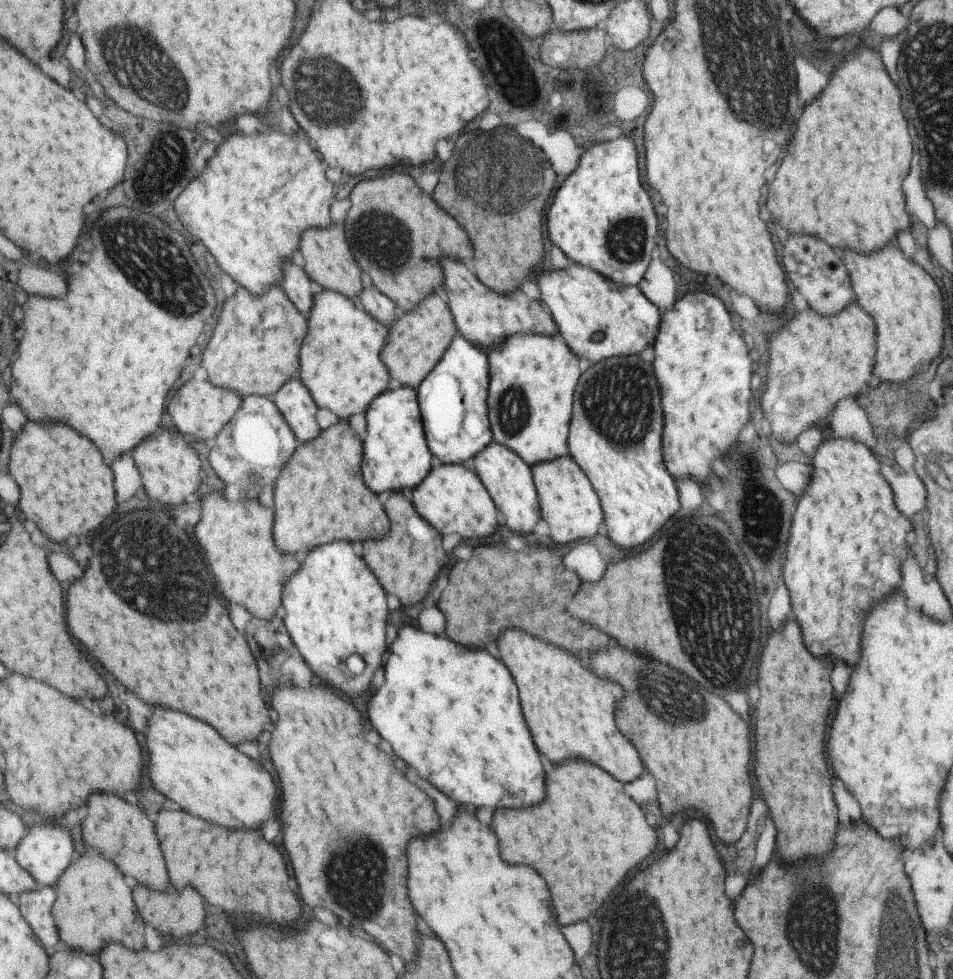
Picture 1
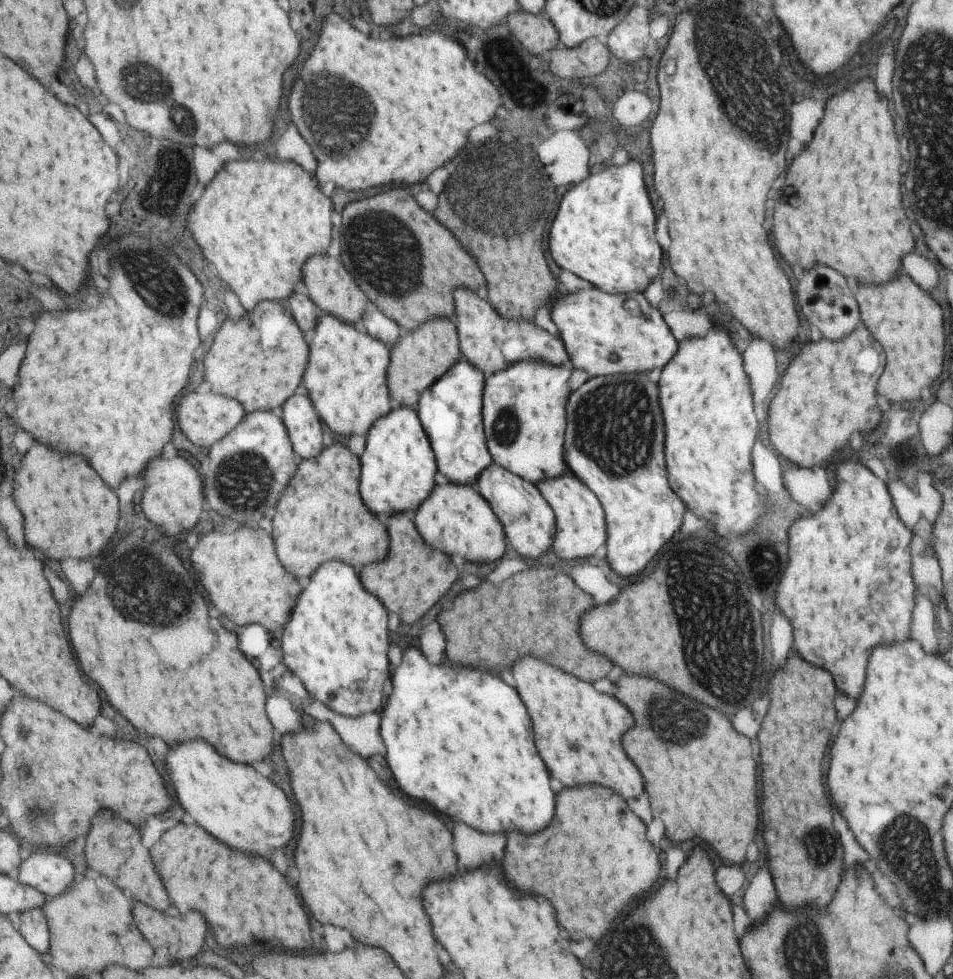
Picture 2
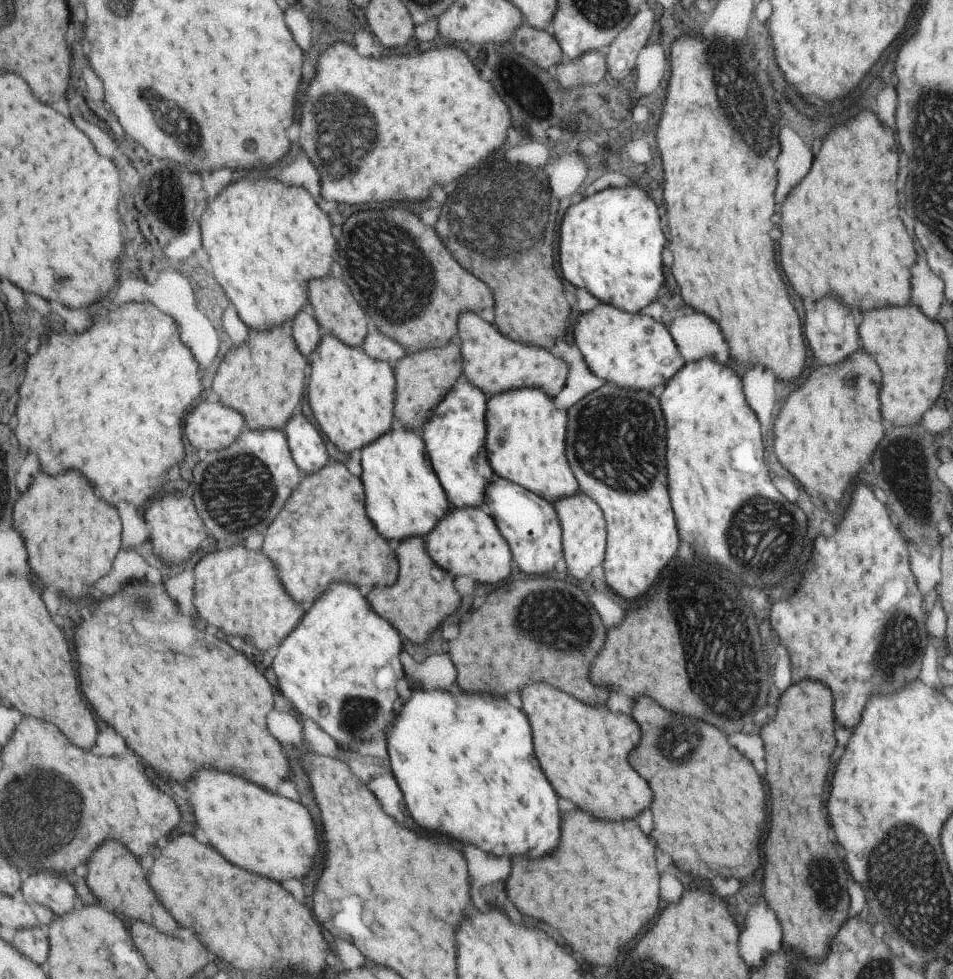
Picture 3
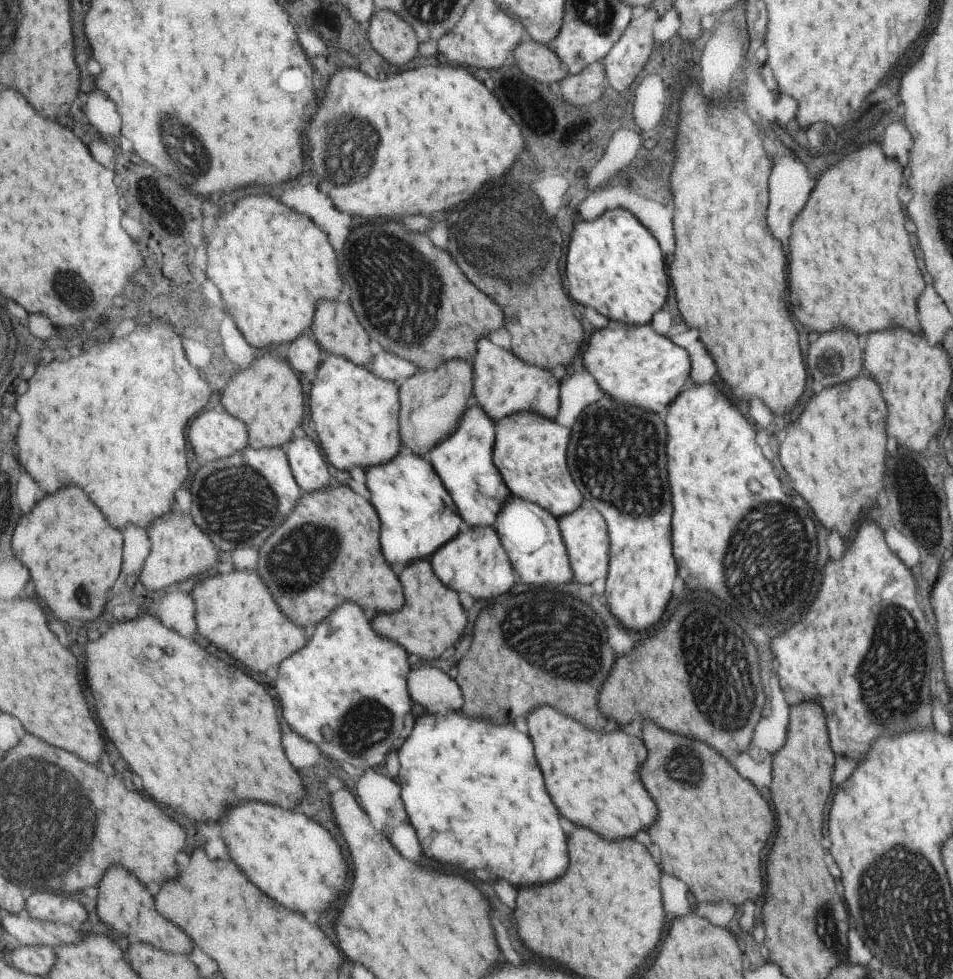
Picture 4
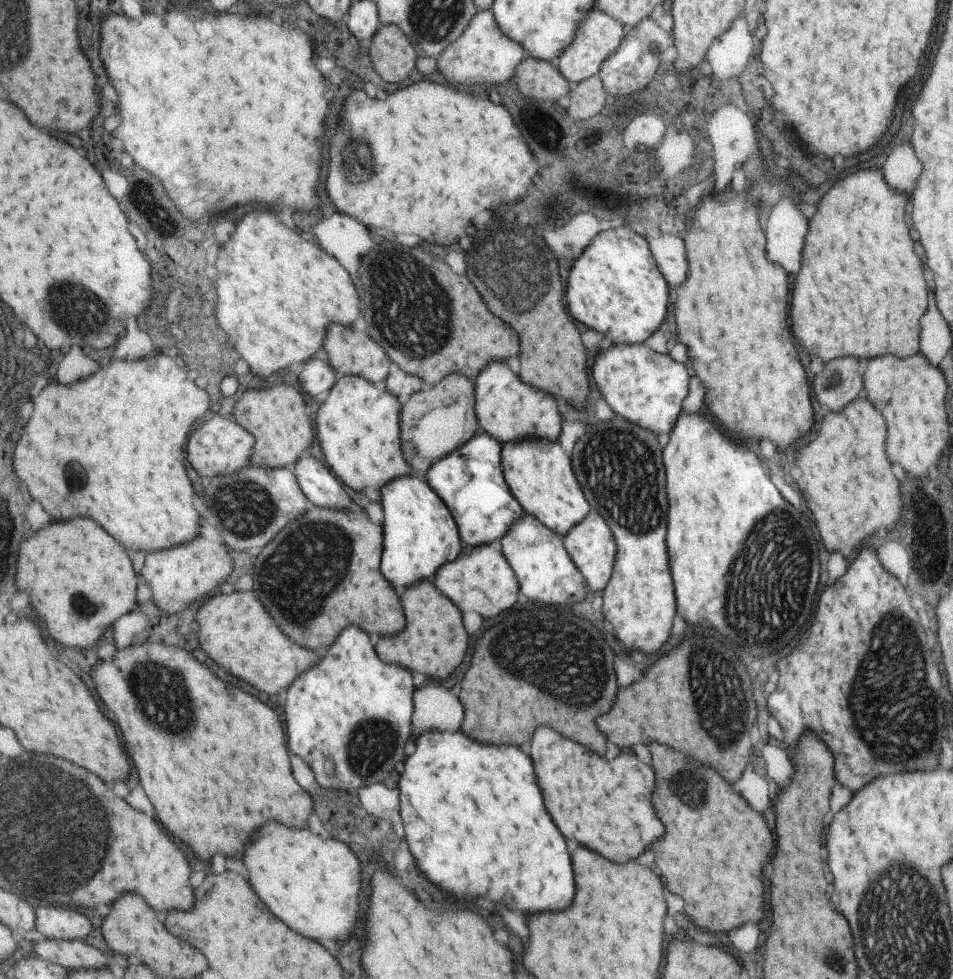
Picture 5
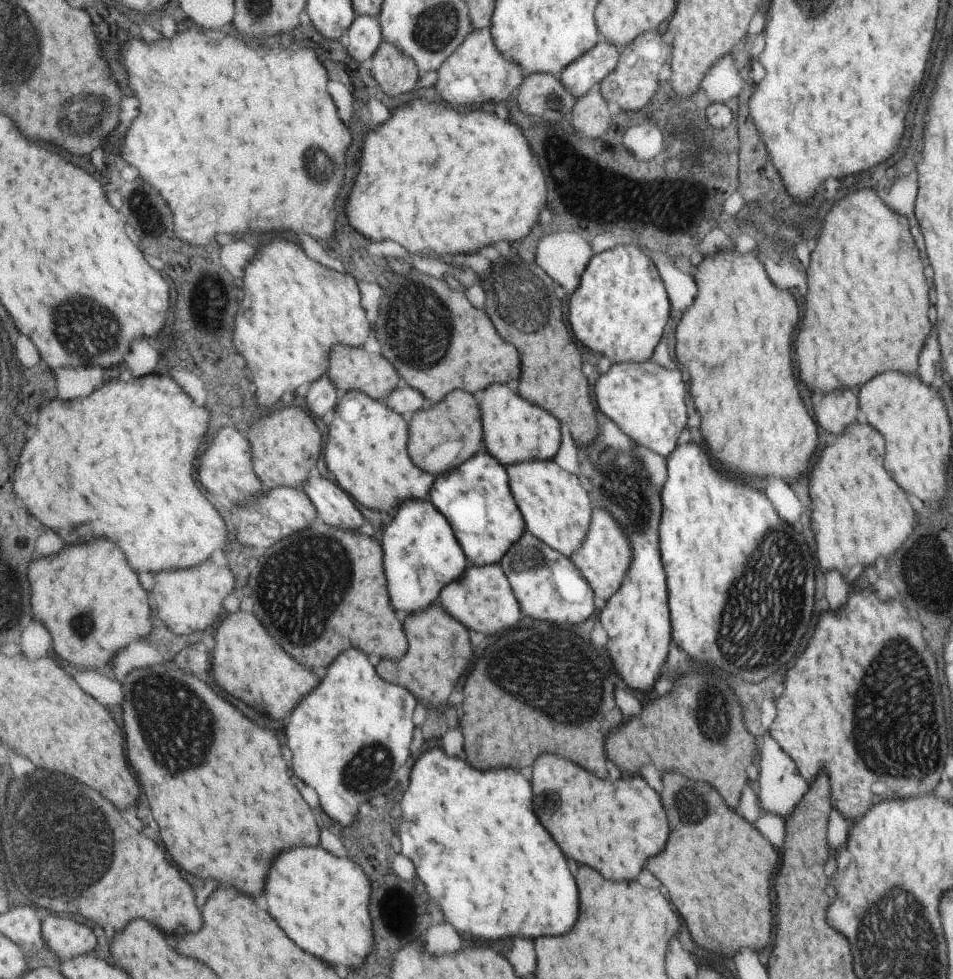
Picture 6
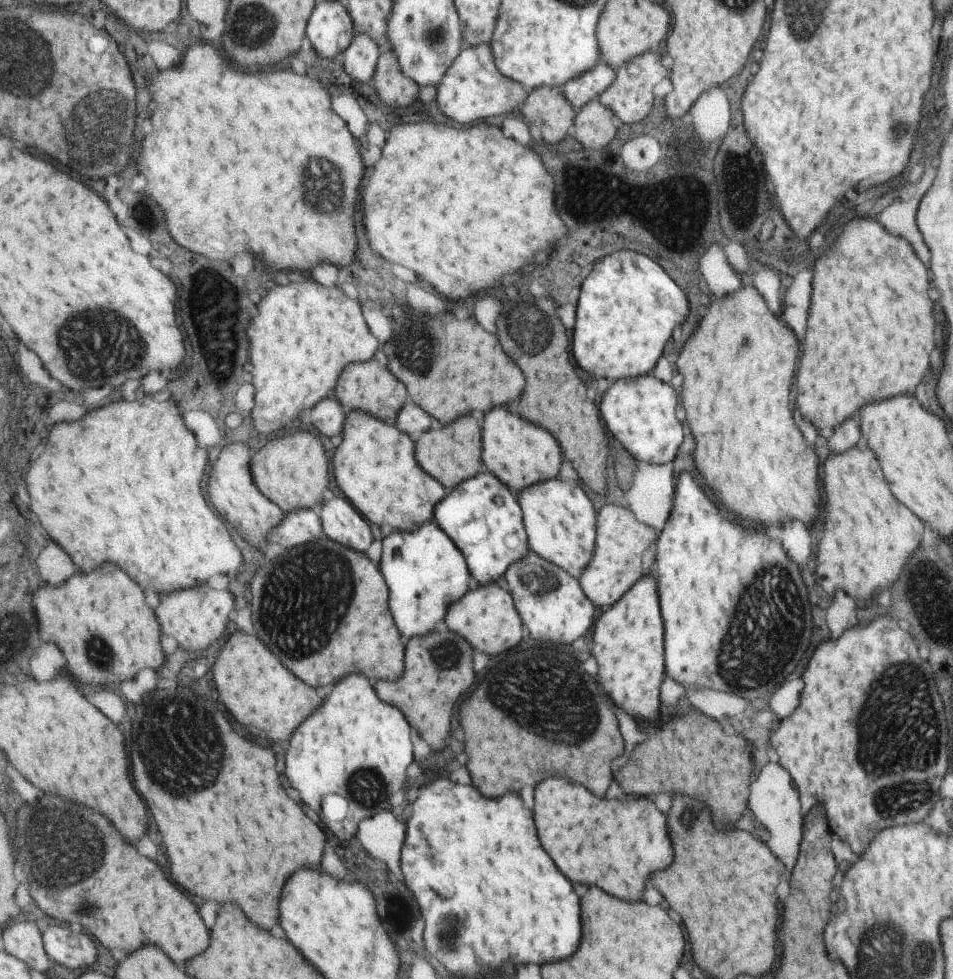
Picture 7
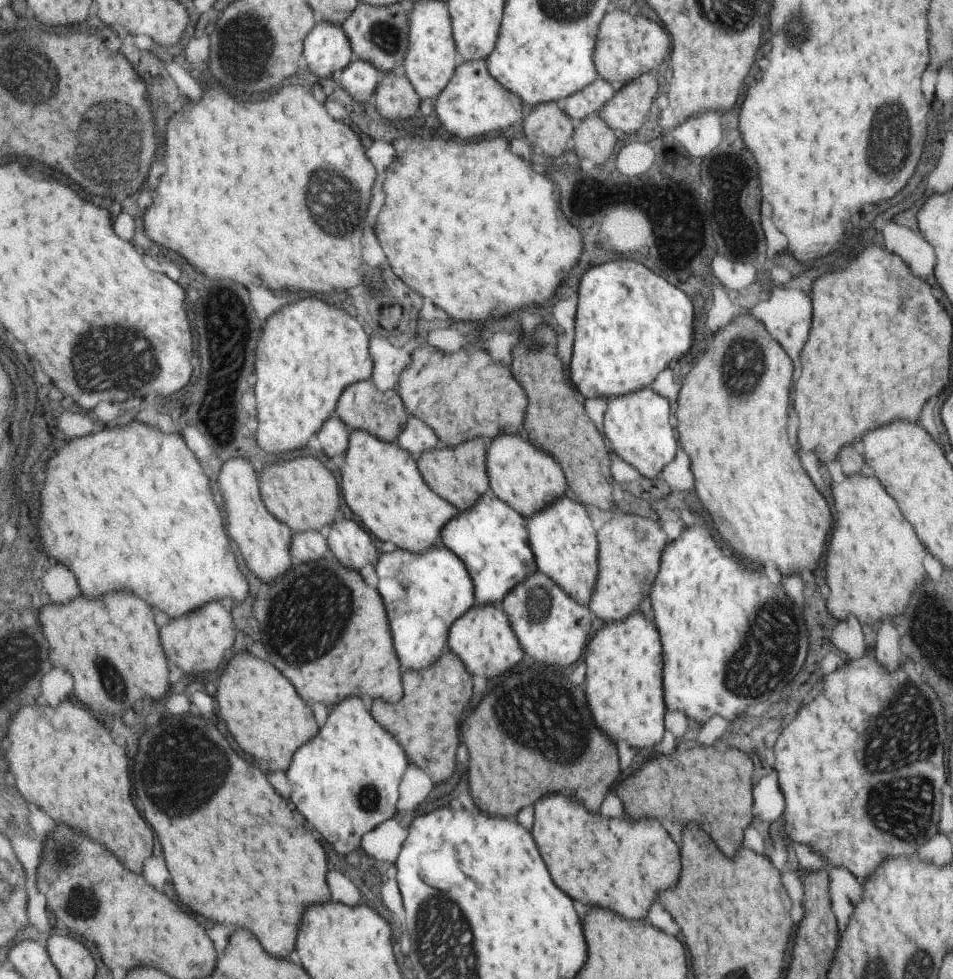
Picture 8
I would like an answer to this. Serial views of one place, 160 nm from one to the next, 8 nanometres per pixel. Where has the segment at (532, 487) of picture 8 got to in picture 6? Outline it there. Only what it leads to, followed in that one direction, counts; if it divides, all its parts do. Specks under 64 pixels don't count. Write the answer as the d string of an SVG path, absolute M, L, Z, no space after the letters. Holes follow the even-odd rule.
M493 384L483 392L480 409L484 423L484 447L503 467L525 461L551 461L559 448L559 422L549 412L515 396L507 386Z

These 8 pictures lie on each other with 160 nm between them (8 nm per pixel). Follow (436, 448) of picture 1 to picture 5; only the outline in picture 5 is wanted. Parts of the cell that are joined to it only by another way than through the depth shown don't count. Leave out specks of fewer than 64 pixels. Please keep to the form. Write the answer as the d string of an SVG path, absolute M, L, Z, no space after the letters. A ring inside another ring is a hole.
M481 429L465 446L435 463L427 473L428 483L450 508L461 538L469 547L498 544L508 528L525 514L504 479L501 445Z

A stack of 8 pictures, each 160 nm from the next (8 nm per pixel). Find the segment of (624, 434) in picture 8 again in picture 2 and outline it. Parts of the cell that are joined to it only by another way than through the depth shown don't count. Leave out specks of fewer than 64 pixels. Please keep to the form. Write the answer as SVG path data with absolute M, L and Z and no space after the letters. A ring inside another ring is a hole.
M597 287L581 289L576 294L567 293L565 296L560 296L561 298L557 302L552 302L550 304L550 317L555 324L558 338L563 342L564 348L567 350L568 358L569 358L569 366L571 369L579 368L579 370L585 370L587 374L591 374L591 376L603 376L603 374L619 374L619 372L623 373L645 373L649 372L649 370L653 370L653 368L663 368L671 358L673 358L673 354L677 352L677 342L675 342L675 337L671 336L671 332L667 330L667 325L663 319L663 316L654 309L648 301L645 300L645 297L641 293L633 293L633 294L620 294L620 295L612 295L609 293L601 292Z

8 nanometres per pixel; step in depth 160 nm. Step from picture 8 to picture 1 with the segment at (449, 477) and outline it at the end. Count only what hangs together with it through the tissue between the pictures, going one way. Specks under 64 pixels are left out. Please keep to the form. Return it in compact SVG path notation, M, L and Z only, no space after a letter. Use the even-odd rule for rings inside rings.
M432 293L414 311L405 313L405 316L390 328L383 358L389 366L392 378L398 380L401 385L418 390L421 383L441 362L458 334L456 317L453 316L446 295Z

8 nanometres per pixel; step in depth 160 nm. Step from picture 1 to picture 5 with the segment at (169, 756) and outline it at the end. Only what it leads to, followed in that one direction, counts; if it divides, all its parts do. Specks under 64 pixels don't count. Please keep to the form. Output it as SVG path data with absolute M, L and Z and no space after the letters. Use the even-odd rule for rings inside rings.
M271 822L255 834L245 852L251 884L257 894L289 928L317 942L345 942L353 936L359 922L361 862L343 842L323 840L307 830L289 830Z

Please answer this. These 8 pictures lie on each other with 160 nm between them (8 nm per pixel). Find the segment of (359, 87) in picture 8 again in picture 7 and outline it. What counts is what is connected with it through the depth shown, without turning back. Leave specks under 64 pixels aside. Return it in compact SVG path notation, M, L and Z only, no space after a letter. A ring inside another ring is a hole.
M356 33L352 45L344 52L343 69L355 82L371 84L381 55L379 45L370 36Z

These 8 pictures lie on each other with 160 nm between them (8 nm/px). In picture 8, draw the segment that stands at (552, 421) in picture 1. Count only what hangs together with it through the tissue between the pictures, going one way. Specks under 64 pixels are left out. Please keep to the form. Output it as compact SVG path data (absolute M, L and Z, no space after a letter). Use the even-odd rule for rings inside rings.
M562 496L545 509L525 518L528 531L528 543L531 545L536 561L536 571L545 574L565 590L568 596L579 604L588 607L588 600L595 592L597 574L597 547L595 530L589 522L587 512L577 500Z

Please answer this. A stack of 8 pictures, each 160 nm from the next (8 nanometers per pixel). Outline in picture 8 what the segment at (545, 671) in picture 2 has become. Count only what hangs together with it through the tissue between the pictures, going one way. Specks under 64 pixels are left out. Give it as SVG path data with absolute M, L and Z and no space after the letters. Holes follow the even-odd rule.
M555 794L535 802L531 832L553 884L563 894L573 896L573 900L579 900L585 906L609 908L611 912L617 912L627 920L643 920L655 894L659 890L671 890L679 876L677 848L655 820L641 820L635 824L627 820L605 820L601 816L585 812L579 802Z

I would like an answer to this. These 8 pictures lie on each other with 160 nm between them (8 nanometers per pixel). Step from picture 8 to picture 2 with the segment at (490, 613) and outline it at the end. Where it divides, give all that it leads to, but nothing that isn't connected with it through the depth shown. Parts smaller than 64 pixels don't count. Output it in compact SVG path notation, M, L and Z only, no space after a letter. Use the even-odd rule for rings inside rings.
M440 480L414 517L421 536L425 536L433 548L441 548L451 556L463 556L469 562L497 562L505 552L500 517L475 486L452 485ZM457 526L461 530L457 530ZM457 532L461 532L467 544L457 544Z

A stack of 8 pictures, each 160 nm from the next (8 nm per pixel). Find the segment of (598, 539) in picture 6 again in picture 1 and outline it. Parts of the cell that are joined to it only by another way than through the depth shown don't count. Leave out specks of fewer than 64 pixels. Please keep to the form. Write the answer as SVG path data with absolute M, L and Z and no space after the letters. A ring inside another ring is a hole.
M567 454L552 461L535 463L531 471L535 477L536 495L539 497L540 518L547 522L549 528L546 540L556 547L566 548L577 541L593 538L603 520L603 511L599 508L593 487L576 462Z

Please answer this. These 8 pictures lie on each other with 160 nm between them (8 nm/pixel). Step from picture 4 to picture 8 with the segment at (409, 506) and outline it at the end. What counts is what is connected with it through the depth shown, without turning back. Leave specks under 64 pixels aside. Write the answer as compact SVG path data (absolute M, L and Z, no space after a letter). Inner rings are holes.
M443 542L421 555L399 548L382 554L375 570L377 590L389 608L389 620L393 620L392 636L403 672L428 669L445 652L453 624L477 606L471 573L464 560Z

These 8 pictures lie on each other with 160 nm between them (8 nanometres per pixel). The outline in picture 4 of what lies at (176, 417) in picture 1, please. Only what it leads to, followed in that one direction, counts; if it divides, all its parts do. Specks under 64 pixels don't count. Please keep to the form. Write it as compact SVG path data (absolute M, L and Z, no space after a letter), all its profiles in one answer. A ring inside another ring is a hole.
M214 408L204 412L189 428L189 440L201 463L231 458L249 446L250 434L245 421L227 410Z

